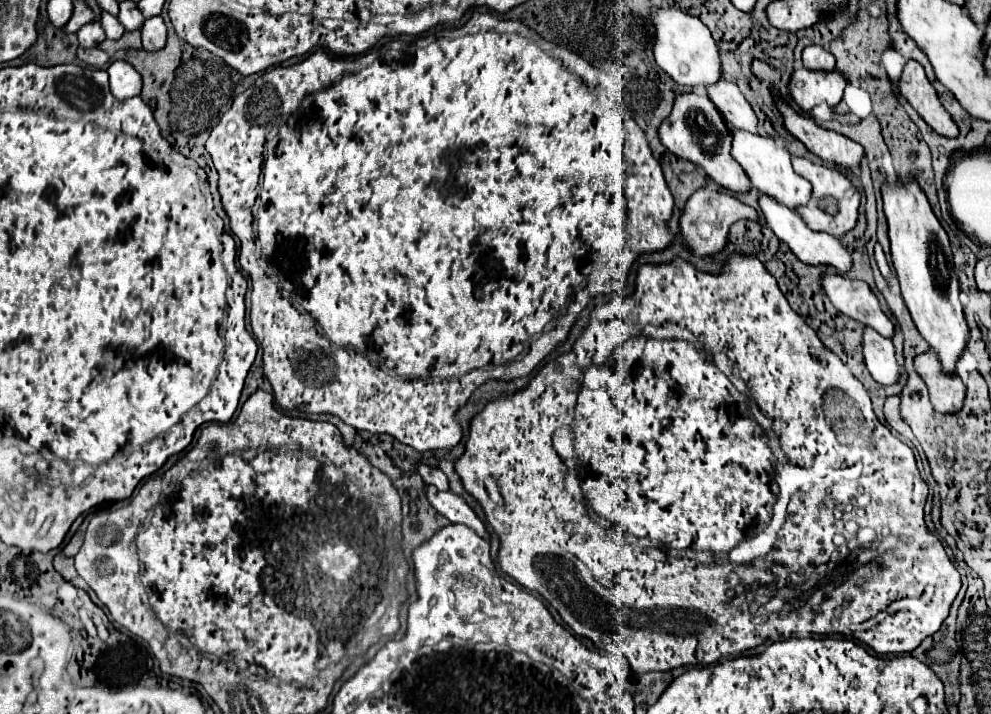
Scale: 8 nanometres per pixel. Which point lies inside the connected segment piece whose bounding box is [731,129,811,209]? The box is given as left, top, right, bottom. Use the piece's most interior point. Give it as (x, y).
(769, 167)

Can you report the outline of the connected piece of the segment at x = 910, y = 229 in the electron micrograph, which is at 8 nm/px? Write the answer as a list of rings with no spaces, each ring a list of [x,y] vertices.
[[[915,181],[897,187],[885,183],[881,193],[885,203],[885,217],[889,223],[891,259],[901,285],[901,295],[915,327],[937,353],[943,373],[953,373],[959,357],[967,349],[969,327],[959,301],[959,281],[953,271],[949,237],[937,221],[925,193]]]

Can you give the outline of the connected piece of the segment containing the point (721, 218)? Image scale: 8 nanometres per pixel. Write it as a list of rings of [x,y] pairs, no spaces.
[[[707,187],[697,189],[691,199],[685,205],[685,211],[681,215],[681,231],[683,231],[683,241],[685,245],[695,253],[695,255],[713,255],[717,251],[723,249],[723,245],[727,243],[727,233],[729,227],[739,221],[739,219],[747,219],[759,215],[753,207],[741,203],[735,195],[729,193],[721,193],[721,191],[711,191]]]

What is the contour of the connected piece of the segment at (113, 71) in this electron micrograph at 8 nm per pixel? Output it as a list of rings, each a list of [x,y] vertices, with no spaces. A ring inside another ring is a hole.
[[[113,61],[107,69],[111,93],[117,101],[139,95],[141,91],[141,75],[127,61]]]

